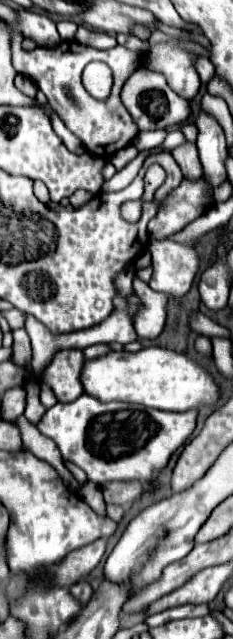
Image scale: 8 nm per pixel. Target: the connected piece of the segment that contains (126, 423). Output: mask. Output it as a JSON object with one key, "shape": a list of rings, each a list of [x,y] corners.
{"shape":[[[82,394],[68,404],[58,402],[36,424],[44,436],[56,442],[62,458],[82,468],[98,486],[114,480],[150,482],[168,464],[172,452],[194,432],[194,426],[196,410],[188,410],[186,414],[150,410],[148,406],[126,402],[100,402],[90,394]]]}

